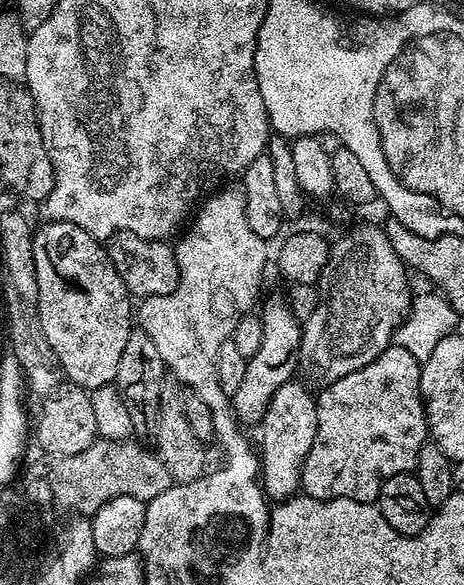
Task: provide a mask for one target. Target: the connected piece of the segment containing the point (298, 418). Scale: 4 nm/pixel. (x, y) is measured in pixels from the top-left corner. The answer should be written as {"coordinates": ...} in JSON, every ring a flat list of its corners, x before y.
{"coordinates":[[290,381,280,387,259,424,262,455,259,457,259,478,266,496,273,501,292,499,298,494,301,470,307,461,307,453,311,453,311,445,315,445,317,401,304,382,297,382]]}

